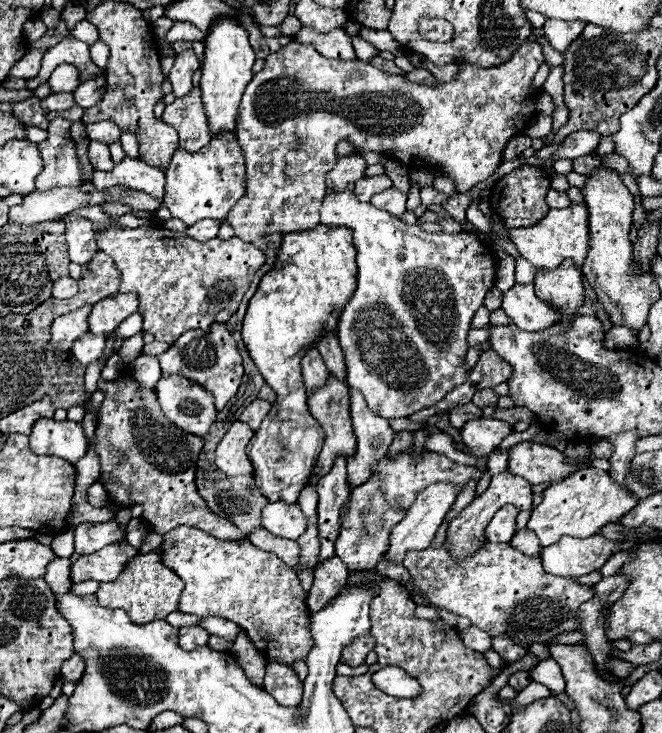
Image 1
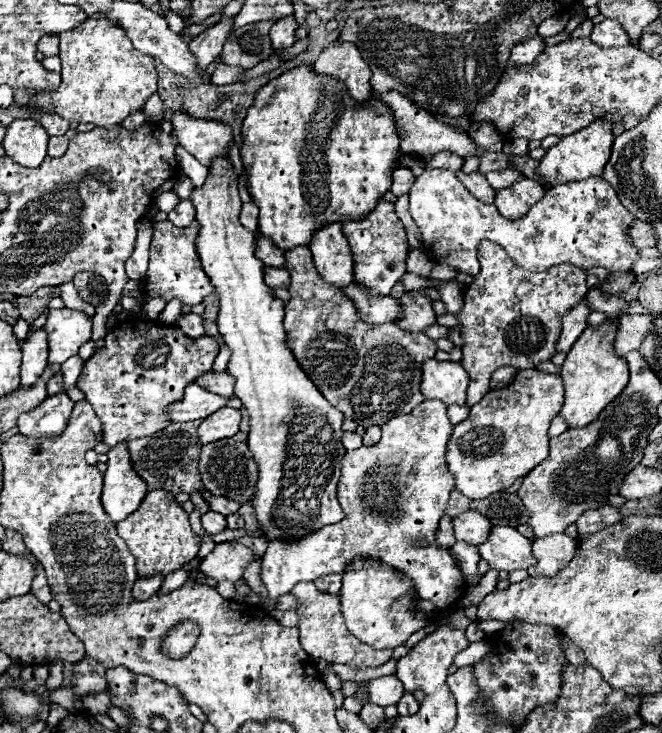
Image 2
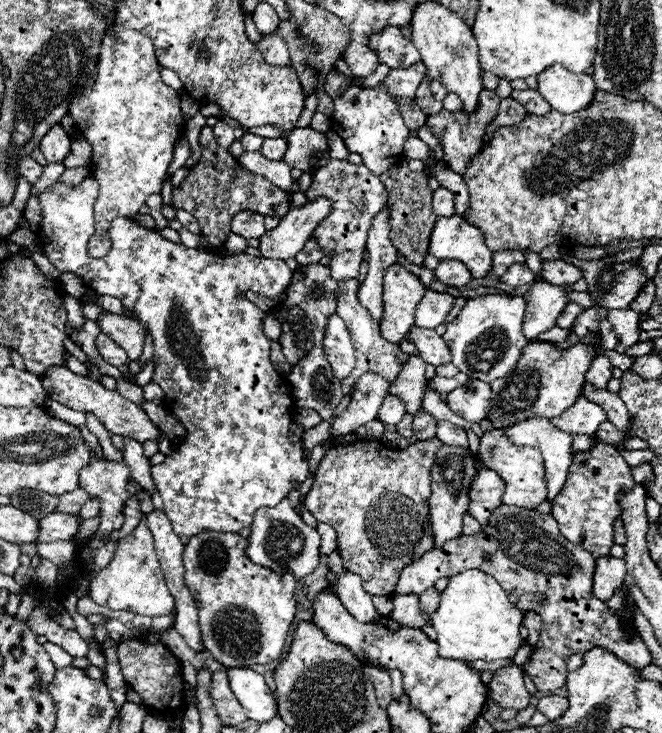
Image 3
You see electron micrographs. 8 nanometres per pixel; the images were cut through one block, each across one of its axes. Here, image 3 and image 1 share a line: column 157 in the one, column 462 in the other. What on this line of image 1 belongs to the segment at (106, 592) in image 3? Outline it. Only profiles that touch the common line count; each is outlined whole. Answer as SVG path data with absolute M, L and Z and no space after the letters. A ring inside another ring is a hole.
M486 540L462 558L448 554L448 542L442 542L438 548L430 544L424 550L406 552L402 564L408 568L414 588L430 606L466 616L472 626L486 630L490 636L514 636L514 640L526 644L526 648L534 642L544 644L556 634L578 630L574 612L592 596L592 586L580 586L572 578L550 576L542 570L540 558L530 558L510 544L500 542Z

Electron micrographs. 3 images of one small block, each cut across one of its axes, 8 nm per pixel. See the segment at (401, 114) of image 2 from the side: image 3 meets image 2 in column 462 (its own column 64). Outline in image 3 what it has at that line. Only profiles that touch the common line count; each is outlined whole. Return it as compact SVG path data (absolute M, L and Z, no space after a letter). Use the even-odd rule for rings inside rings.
M60 124L50 128L50 132L40 140L40 150L48 162L60 162L70 154L70 138Z

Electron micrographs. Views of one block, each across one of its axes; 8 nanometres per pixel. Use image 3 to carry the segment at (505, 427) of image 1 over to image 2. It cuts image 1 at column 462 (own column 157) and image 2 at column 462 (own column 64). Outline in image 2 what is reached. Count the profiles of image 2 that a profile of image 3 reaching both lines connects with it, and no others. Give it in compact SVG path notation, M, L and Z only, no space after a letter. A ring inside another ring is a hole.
M434 358L424 362L420 390L428 400L442 400L444 404L464 406L468 398L468 372L456 362L438 362Z

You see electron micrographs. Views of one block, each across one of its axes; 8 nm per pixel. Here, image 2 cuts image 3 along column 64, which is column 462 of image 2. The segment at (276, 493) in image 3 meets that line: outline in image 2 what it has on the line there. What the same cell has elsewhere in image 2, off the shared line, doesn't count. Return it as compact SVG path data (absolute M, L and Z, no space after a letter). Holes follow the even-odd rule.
M424 170L410 190L410 214L414 222L418 224L422 236L424 236L424 250L430 254L430 258L436 264L448 264L450 268L456 268L466 274L478 274L480 264L476 258L476 248L482 240L492 240L498 246L502 246L508 256L522 268L530 272L544 272L546 268L552 268L554 264L574 264L578 268L594 268L602 266L610 272L628 272L632 266L640 260L640 248L636 248L628 236L628 228L634 222L634 214L628 212L612 186L602 178L588 178L580 182L568 182L546 190L546 196L534 204L528 212L528 216L520 220L506 220L498 214L494 204L482 204L478 202L468 188L456 178L456 172L452 170Z

